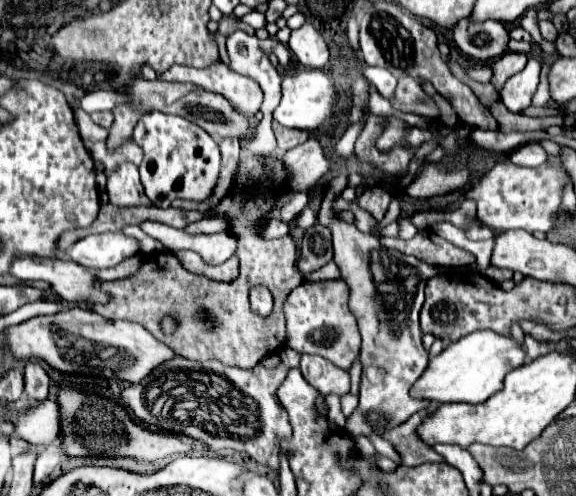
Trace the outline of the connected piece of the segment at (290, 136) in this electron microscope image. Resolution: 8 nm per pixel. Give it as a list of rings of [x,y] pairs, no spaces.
[[[272,120],[272,130],[274,130],[276,140],[278,140],[278,146],[282,150],[290,150],[290,146],[298,146],[298,144],[304,144],[308,140],[308,132],[306,130],[284,128],[276,120]]]

